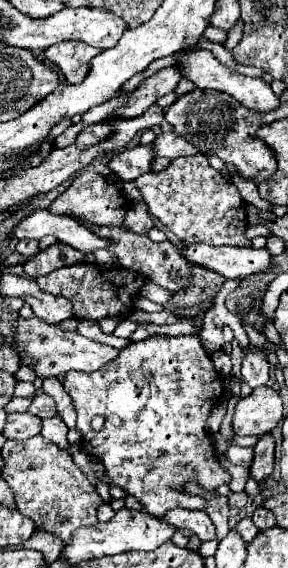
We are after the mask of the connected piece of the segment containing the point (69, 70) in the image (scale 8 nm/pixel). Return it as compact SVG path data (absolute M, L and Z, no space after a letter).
M64 40L58 44L52 44L44 50L46 60L50 60L68 80L68 84L76 84L84 80L84 74L88 74L88 62L98 54L100 50L78 42L78 40Z

